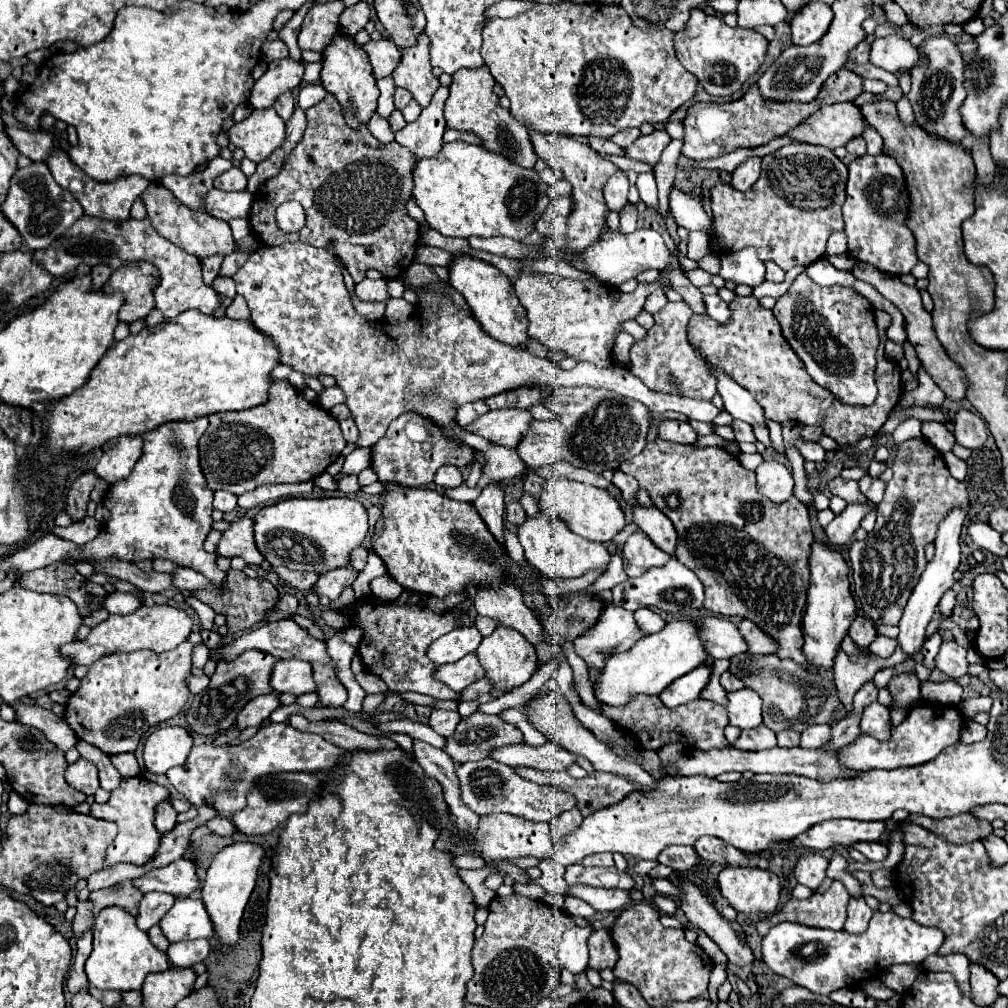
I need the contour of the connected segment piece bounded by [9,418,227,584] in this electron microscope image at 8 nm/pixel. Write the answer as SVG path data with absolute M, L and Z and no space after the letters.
M197 418L191 422L167 422L143 434L143 454L137 460L131 476L111 484L107 498L103 498L103 504L111 510L111 518L101 528L99 536L89 544L77 546L47 534L27 548L11 554L13 564L9 568L27 572L49 566L49 560L71 557L78 560L105 560L115 556L127 562L167 558L177 566L185 566L207 576L211 584L223 584L227 574L217 568L217 554L207 554L203 550L203 540L213 522L213 492L207 488L205 476L199 468L197 440L207 426L207 418Z

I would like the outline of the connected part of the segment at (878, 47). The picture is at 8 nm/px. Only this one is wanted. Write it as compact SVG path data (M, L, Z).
M899 36L877 38L871 44L871 64L897 74L899 70L911 70L921 60L921 50L909 40Z

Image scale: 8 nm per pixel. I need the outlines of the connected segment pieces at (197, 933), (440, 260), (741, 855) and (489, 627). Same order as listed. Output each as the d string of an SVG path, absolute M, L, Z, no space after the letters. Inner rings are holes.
M177 898L173 908L161 918L159 926L167 936L169 944L215 936L209 914L199 898Z
M423 246L417 248L417 256L415 260L421 264L431 264L431 266L449 266L453 262L453 254L441 250L441 248L433 248L433 246Z
M701 836L695 844L697 854L707 864L723 864L723 866L753 866L745 852L739 852L735 846L715 838L715 836Z
M477 616L475 618L475 628L483 634L483 636L487 636L487 634L491 634L495 628L497 628L497 620L495 618L489 618L489 616Z

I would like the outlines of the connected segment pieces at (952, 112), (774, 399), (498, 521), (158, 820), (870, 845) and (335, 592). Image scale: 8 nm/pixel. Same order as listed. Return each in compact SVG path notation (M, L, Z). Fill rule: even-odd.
M935 36L929 38L923 46L925 56L929 58L929 70L913 70L911 74L911 92L909 102L915 112L915 122L931 132L937 134L949 142L961 142L963 136L967 136L967 128L963 126L961 120L961 104L967 98L967 88L965 88L965 60L963 54L959 52L957 44L951 42L947 36Z
M737 296L731 304L731 320L727 324L719 324L711 320L707 314L691 316L687 324L687 334L691 342L707 356L711 364L727 372L737 384L753 394L753 398L763 408L765 416L785 424L785 422L799 422L799 424L819 424L823 420L823 432L839 442L839 446L857 444L861 438L873 438L879 428L885 424L889 412L897 406L901 398L901 368L897 362L885 358L885 342L887 342L887 328L891 326L891 316L883 310L875 310L875 322L879 328L879 352L877 352L877 368L875 368L875 384L877 384L877 400L867 408L855 408L849 404L841 404L837 396L829 394L825 388L819 388L807 376L799 358L787 344L781 334L781 326L775 320L771 310L759 306L757 298L751 296Z
M499 482L483 488L481 496L473 502L475 510L479 512L481 520L487 524L489 532L499 540L499 544L505 542L503 538L503 512L505 512L505 502L503 502L503 490L499 488Z
M163 800L155 806L155 826L159 832L167 834L175 828L175 818L177 818L177 812L173 810L171 806L171 800Z
M855 842L853 848L857 848L857 850L859 850L867 860L871 860L871 862L881 862L881 860L885 860L887 854L889 854L887 846L879 844L879 842Z
M351 566L335 568L327 574L321 574L321 578L319 578L319 582L315 584L313 590L317 594L325 594L329 600L335 600L335 598L339 598L339 594L343 592L345 586L351 586L355 582L357 576L359 576L359 572Z

